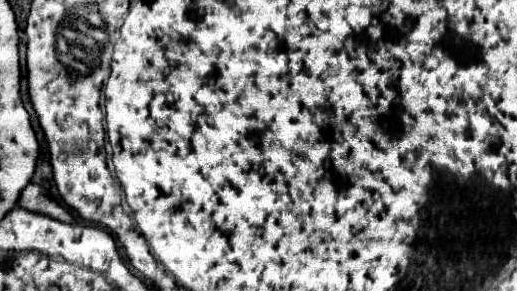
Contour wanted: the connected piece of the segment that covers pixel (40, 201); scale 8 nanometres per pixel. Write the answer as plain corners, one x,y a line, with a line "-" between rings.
27,184
25,186
25,190
21,192
21,198
19,198
19,206
25,208
25,210
31,210
31,212
39,212
39,214
57,218
61,222
75,222
73,216
61,204
51,200
47,196
47,192
37,184

